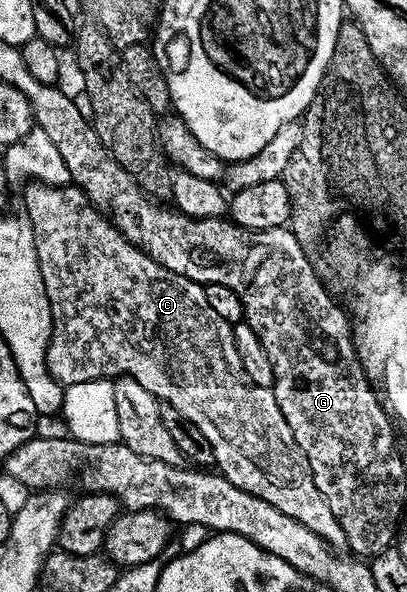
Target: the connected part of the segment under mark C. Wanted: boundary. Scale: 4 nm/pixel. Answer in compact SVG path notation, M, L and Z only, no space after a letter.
M39 182L29 183L28 186L29 188L24 192L24 208L28 211L26 219L34 238L34 250L42 274L42 286L46 286L46 298L50 302L50 314L52 315L52 337L46 350L46 366L53 380L59 380L65 386L90 382L101 377L120 378L125 376L129 380L136 380L138 386L146 386L146 390L150 390L150 394L154 394L157 400L174 406L174 410L178 410L178 414L186 414L186 418L190 418L190 422L194 422L194 426L198 426L198 430L202 430L202 434L206 434L206 439L210 441L212 453L216 459L215 467L218 469L219 475L225 476L234 486L270 502L270 506L282 510L282 514L302 522L302 526L314 530L314 534L321 536L330 547L337 550L347 549L346 534L342 530L342 526L338 526L338 518L334 518L334 510L330 510L326 498L322 498L312 477L310 462L304 451L298 446L298 442L294 442L294 434L274 398L272 389L258 386L252 381L250 374L246 374L246 370L242 366L242 358L238 354L238 346L234 342L233 325L227 324L215 310L210 310L210 302L206 302L204 285L194 282L191 276L174 274L158 262L151 260L143 250L129 242L112 225L111 219L105 213L101 212L95 204L89 202L88 195L82 189L75 186L53 186Z

